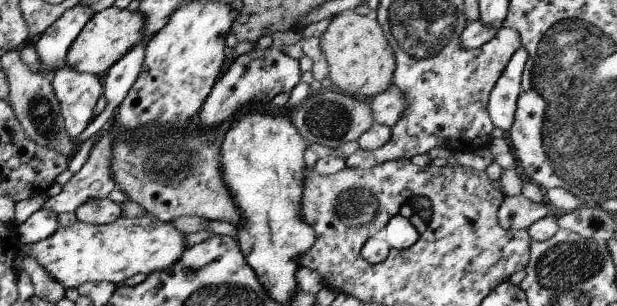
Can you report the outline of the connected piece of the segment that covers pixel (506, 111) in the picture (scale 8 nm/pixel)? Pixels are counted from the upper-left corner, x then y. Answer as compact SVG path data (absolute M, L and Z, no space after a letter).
M522 47L510 57L508 64L490 91L486 111L493 127L508 131L514 122L515 104L520 95L520 81L528 53Z

